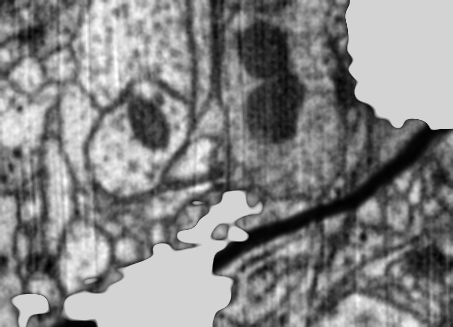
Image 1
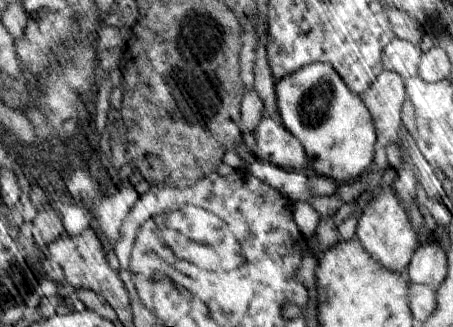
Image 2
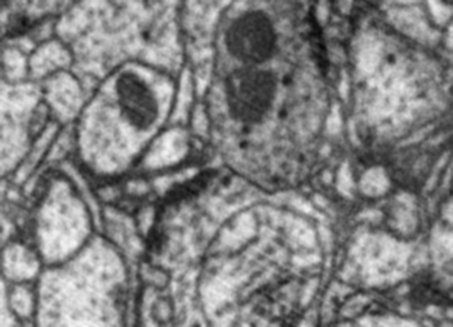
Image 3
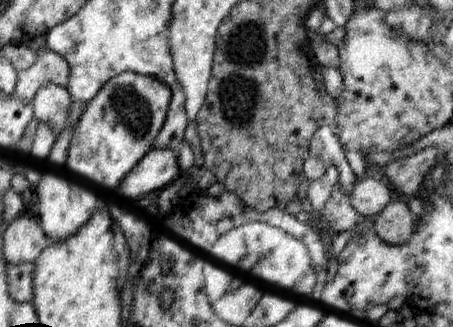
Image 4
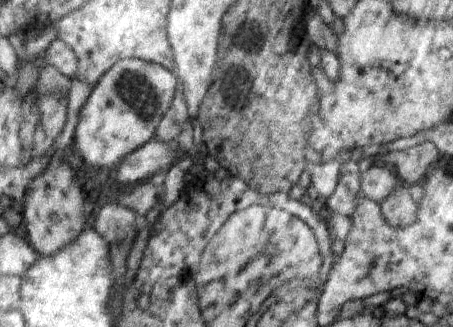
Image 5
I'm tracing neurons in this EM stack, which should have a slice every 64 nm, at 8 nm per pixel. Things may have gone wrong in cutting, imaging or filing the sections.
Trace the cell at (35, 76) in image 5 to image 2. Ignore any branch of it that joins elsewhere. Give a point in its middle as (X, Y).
(401, 57)

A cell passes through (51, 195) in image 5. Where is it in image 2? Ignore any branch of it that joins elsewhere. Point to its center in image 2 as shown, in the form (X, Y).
(382, 229)

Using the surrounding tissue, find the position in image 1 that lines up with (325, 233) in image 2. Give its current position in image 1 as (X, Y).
(139, 251)

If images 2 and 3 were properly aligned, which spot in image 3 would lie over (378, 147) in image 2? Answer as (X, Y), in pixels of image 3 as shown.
(74, 147)

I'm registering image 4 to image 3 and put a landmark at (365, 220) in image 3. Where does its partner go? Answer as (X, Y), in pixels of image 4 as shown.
(359, 235)

